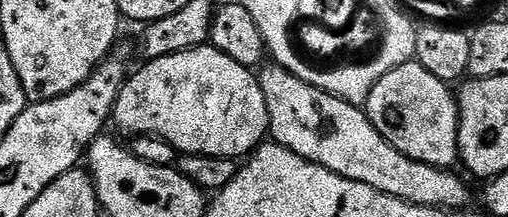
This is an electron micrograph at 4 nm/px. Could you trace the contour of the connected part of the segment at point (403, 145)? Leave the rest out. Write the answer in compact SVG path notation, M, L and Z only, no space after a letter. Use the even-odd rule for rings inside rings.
M416 59L404 62L394 70L386 70L383 79L372 85L371 95L363 108L371 123L403 155L413 161L452 170L459 161L457 147L457 98L446 82L440 81Z

